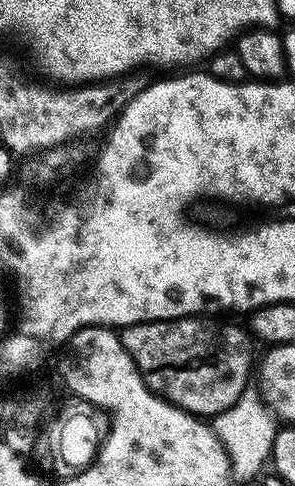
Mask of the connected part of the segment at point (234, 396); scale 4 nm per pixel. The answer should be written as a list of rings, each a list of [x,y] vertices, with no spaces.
[[[188,317],[186,319],[158,319],[157,321],[149,321],[148,323],[134,323],[128,327],[122,328],[121,338],[125,349],[129,353],[129,357],[133,357],[133,361],[137,365],[137,369],[141,373],[141,377],[145,381],[145,385],[150,391],[156,395],[162,395],[169,403],[174,403],[176,407],[180,407],[182,411],[187,411],[191,415],[200,417],[214,417],[222,413],[223,410],[229,409],[231,405],[242,395],[242,391],[249,387],[253,379],[253,363],[251,367],[251,343],[253,339],[246,330],[243,331],[235,323],[218,323],[215,317]]]

